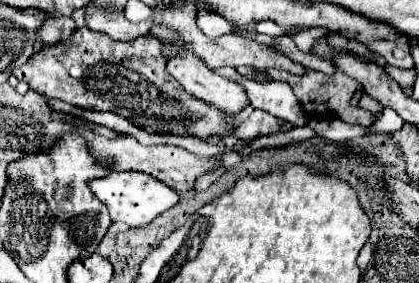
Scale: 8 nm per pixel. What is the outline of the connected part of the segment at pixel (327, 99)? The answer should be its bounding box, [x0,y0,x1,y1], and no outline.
[267,68,361,124]

